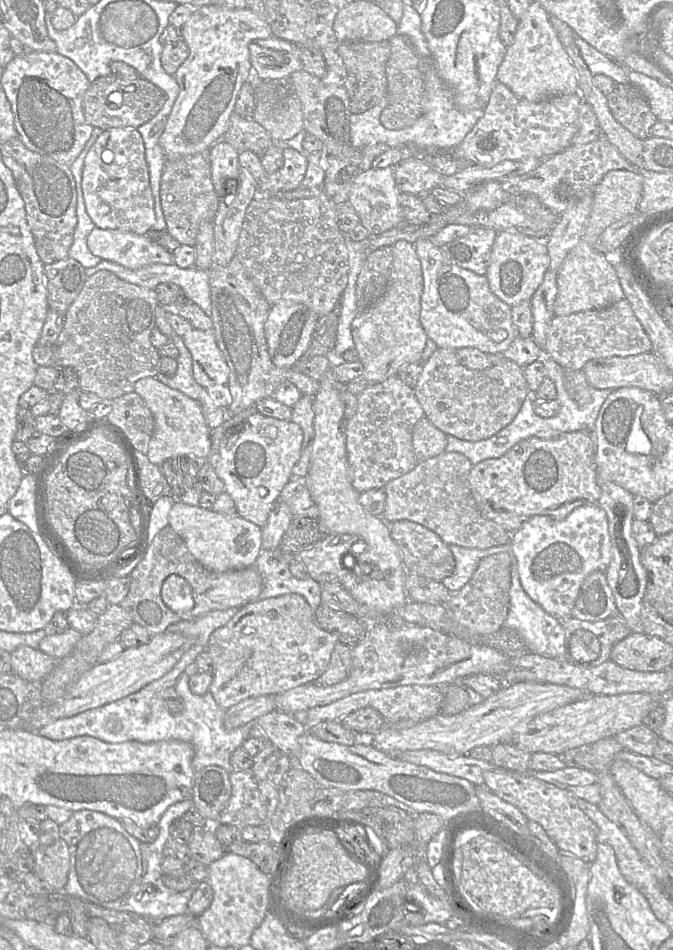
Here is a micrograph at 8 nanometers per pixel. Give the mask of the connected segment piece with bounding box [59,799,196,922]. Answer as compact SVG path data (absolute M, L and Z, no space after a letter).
M192 799L171 805L158 822L159 834L152 843L139 841L125 830L121 820L104 813L91 810L72 812L70 819L59 825L60 838L68 845L70 854L68 882L63 891L103 908L134 913L151 922L159 922L168 917L188 913L188 903L196 890L196 885L181 892L168 888L162 880L161 863L164 859L164 845L170 837L171 823L183 817L193 806Z

